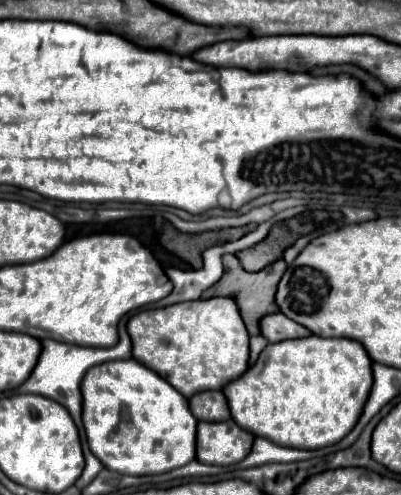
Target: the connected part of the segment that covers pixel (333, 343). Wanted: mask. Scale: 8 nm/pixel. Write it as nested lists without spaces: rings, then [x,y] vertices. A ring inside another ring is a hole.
[[[309,335],[305,339],[269,343],[261,351],[257,363],[241,377],[229,381],[223,387],[223,393],[227,397],[231,417],[237,421],[237,425],[241,425],[241,429],[249,429],[249,433],[255,437],[265,437],[277,441],[279,445],[293,445],[297,449],[321,449],[341,441],[355,427],[369,397],[371,385],[371,359],[359,341]]]

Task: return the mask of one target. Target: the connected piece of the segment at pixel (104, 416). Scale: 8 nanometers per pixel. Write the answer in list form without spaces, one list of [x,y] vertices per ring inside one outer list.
[[[135,359],[107,361],[95,365],[81,381],[83,393],[83,427],[91,453],[109,469],[121,475],[155,475],[165,473],[195,459],[197,419],[191,415],[187,399],[177,393],[155,371]]]

